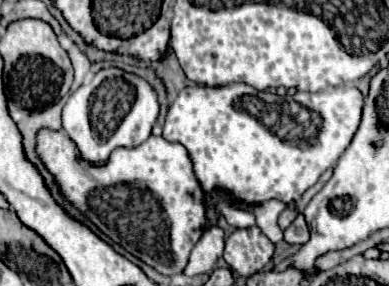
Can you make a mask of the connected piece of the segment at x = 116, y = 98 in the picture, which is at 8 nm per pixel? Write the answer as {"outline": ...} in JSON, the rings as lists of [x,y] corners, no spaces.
{"outline":[[[103,67],[91,83],[71,93],[63,107],[63,129],[75,141],[81,157],[97,165],[105,163],[115,147],[129,147],[145,141],[159,115],[159,99],[153,85],[119,67]]]}

